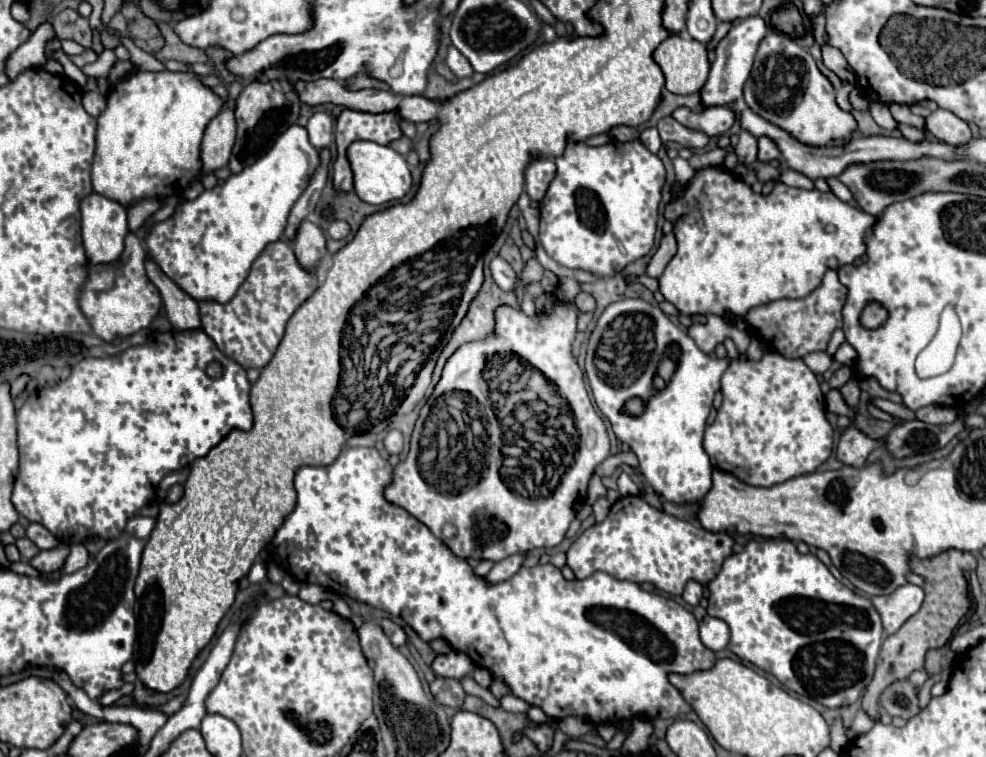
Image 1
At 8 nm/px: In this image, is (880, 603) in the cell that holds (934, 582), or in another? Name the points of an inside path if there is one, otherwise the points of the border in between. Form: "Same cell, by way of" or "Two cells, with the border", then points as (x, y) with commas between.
Two cells, with the border (885, 635), (895, 634), (911, 616), (919, 612), (925, 599), (923, 587)

